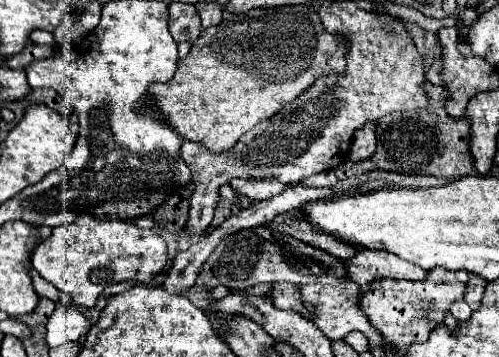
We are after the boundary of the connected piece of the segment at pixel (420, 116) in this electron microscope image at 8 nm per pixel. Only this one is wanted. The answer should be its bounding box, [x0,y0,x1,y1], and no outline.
[335,85,473,179]

